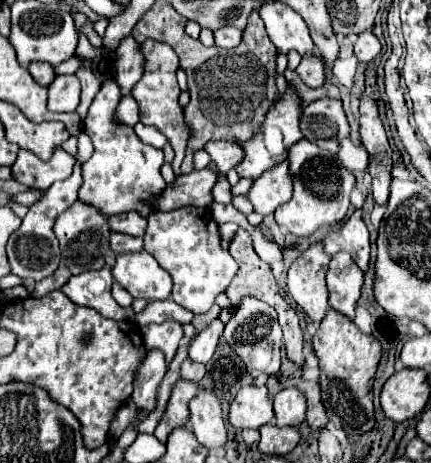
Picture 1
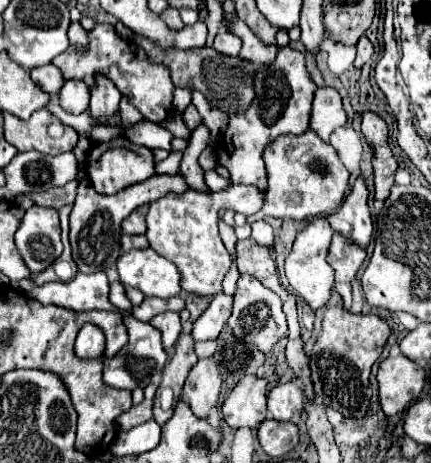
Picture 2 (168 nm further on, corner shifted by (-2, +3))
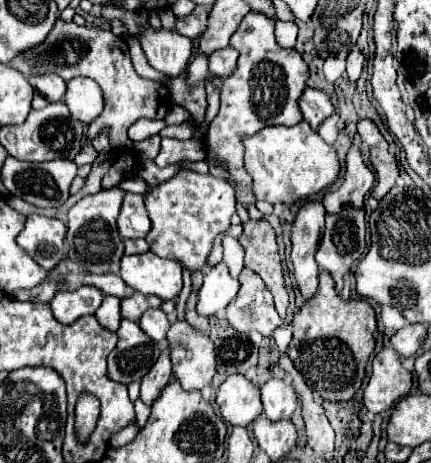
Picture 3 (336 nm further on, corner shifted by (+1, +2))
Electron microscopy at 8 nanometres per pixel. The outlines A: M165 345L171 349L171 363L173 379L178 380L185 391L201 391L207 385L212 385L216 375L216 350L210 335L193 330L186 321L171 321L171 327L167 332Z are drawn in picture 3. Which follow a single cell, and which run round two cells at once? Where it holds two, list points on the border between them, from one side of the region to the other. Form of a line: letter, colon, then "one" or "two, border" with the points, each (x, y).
A: one

